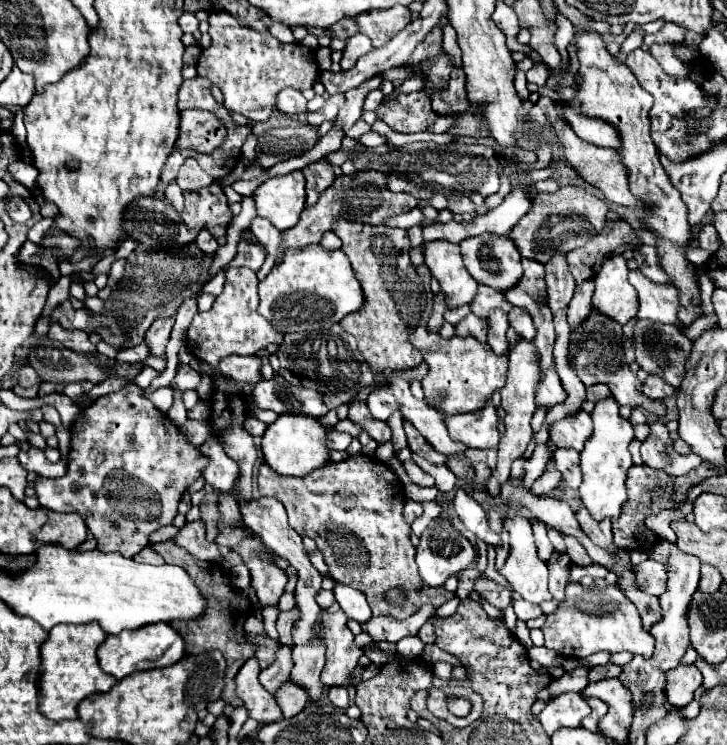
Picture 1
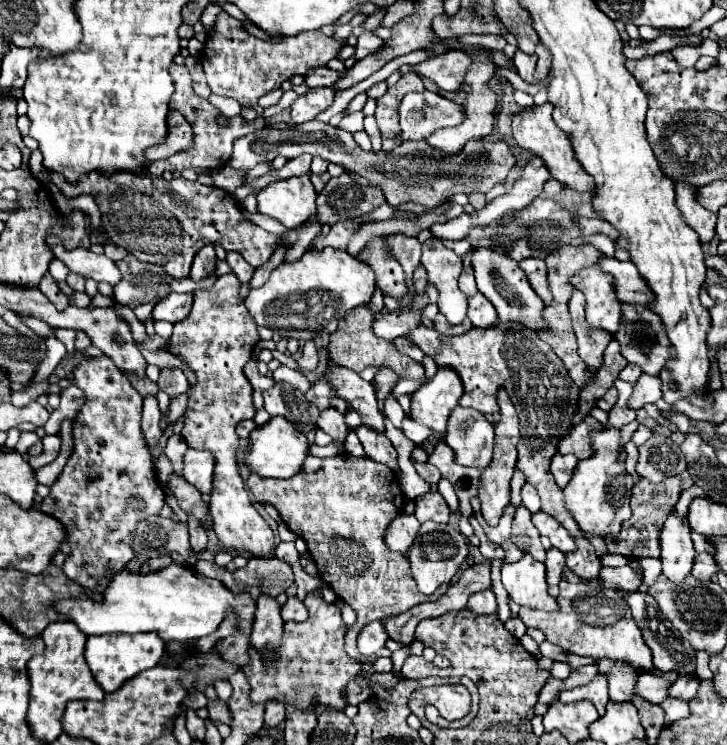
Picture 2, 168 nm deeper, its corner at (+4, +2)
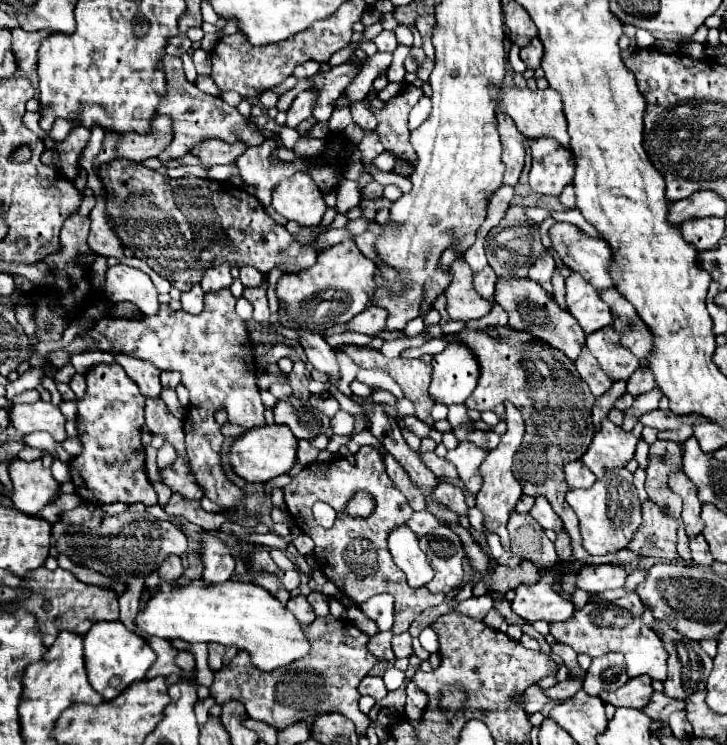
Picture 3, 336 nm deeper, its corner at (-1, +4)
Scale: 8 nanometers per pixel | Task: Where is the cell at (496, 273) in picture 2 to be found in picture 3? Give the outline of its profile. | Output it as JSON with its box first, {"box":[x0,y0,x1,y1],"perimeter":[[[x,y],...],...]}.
{"box":[496,278,586,362],"perimeter":[[[500,278],[496,286],[496,302],[508,312],[510,326],[514,330],[528,332],[534,338],[554,346],[556,350],[564,352],[572,362],[578,360],[580,350],[586,344],[586,332],[578,326],[578,322],[574,322],[574,318],[570,318],[568,312],[564,312],[554,300],[550,300],[550,294],[546,294],[542,286],[538,286],[538,282],[530,278],[522,278],[522,280]]]}

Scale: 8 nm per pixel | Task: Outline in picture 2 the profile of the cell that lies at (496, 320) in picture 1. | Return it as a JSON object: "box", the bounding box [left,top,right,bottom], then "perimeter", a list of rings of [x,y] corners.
{"box":[467,292,499,330],"perimeter":[[[477,292],[473,300],[469,300],[467,316],[475,328],[483,328],[483,330],[495,326],[495,322],[499,320],[497,310],[493,308],[493,304],[489,304],[489,300],[485,300],[485,296],[481,296],[481,292]]]}

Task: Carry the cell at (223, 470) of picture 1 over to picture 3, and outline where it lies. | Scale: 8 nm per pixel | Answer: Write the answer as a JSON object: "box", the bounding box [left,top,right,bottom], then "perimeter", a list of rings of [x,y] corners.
{"box":[160,458,202,500],"perimeter":[[[176,458],[168,468],[160,470],[162,482],[176,494],[180,494],[186,500],[200,500],[202,488],[194,482],[194,474],[188,464],[182,462],[182,458]]]}

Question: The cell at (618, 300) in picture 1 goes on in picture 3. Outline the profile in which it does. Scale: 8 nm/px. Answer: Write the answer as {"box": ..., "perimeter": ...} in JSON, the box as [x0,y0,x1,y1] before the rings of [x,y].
{"box":[566,272,612,334],"perimeter":[[[572,272],[570,278],[566,278],[566,308],[586,334],[612,324],[610,308],[578,272]]]}

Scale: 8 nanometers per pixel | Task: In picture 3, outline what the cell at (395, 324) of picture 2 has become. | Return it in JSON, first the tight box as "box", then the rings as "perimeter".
{"box":[346,306,386,334],"perimeter":[[[368,306],[364,312],[356,314],[350,322],[346,322],[348,332],[362,332],[362,334],[376,334],[386,328],[386,310],[378,310]]]}

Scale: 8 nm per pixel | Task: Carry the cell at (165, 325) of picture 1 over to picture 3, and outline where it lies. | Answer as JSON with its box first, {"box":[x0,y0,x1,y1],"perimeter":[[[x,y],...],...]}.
{"box":[182,286,204,314],"perimeter":[[[194,286],[190,292],[182,294],[182,306],[190,314],[200,314],[204,310],[204,292],[200,286]]]}

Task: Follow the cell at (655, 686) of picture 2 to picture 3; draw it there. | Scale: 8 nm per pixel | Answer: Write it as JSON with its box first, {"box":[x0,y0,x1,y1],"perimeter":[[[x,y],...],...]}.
{"box":[600,676,652,710],"perimeter":[[[638,676],[638,678],[630,678],[622,688],[618,688],[618,692],[602,692],[600,698],[604,704],[612,704],[616,708],[626,706],[626,708],[638,708],[642,710],[642,706],[646,706],[652,690],[652,680],[648,676]]]}

